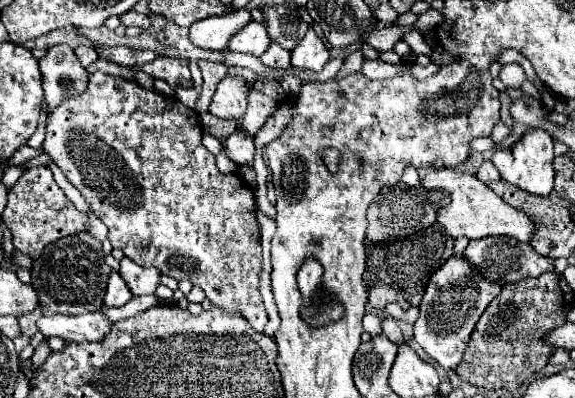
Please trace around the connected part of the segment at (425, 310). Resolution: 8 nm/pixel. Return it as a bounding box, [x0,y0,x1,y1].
[415,257,501,371]

